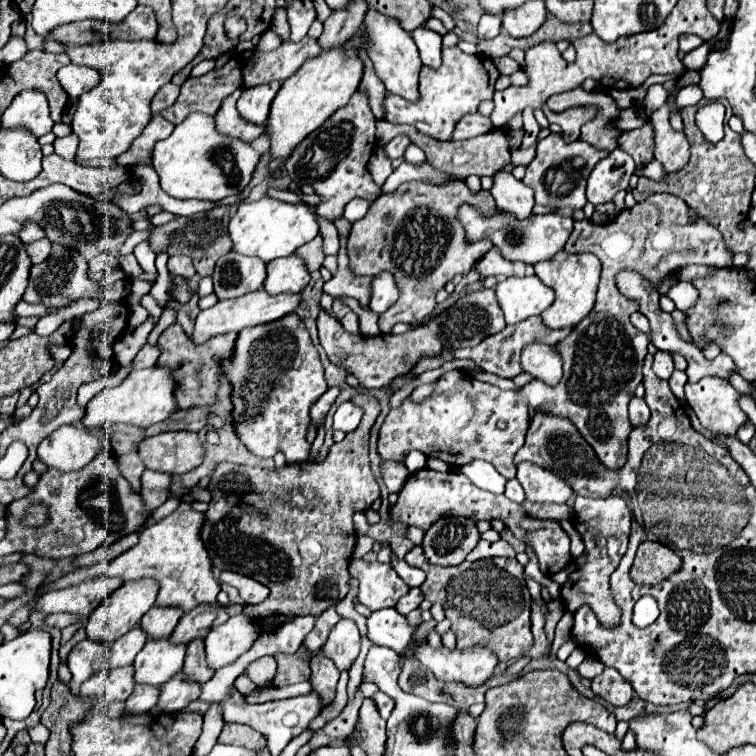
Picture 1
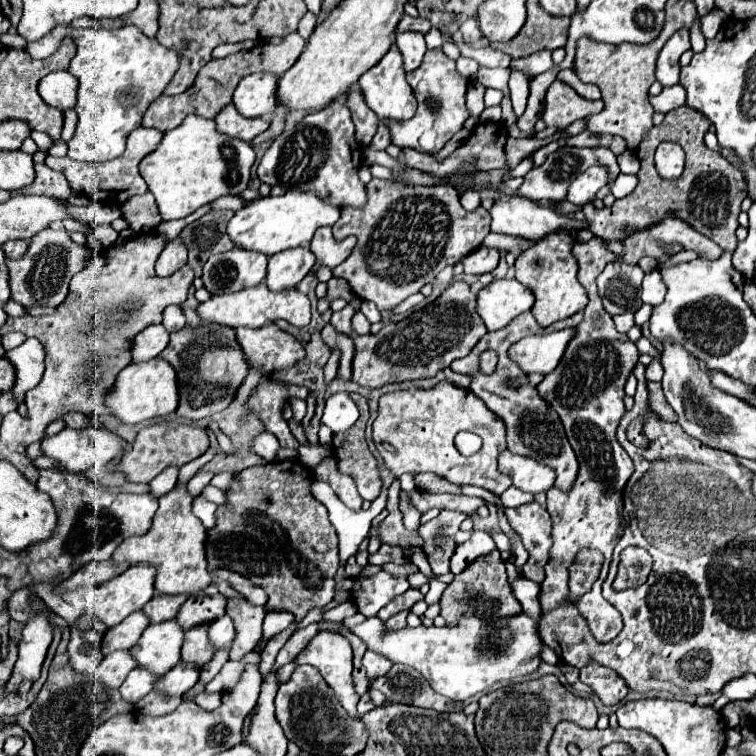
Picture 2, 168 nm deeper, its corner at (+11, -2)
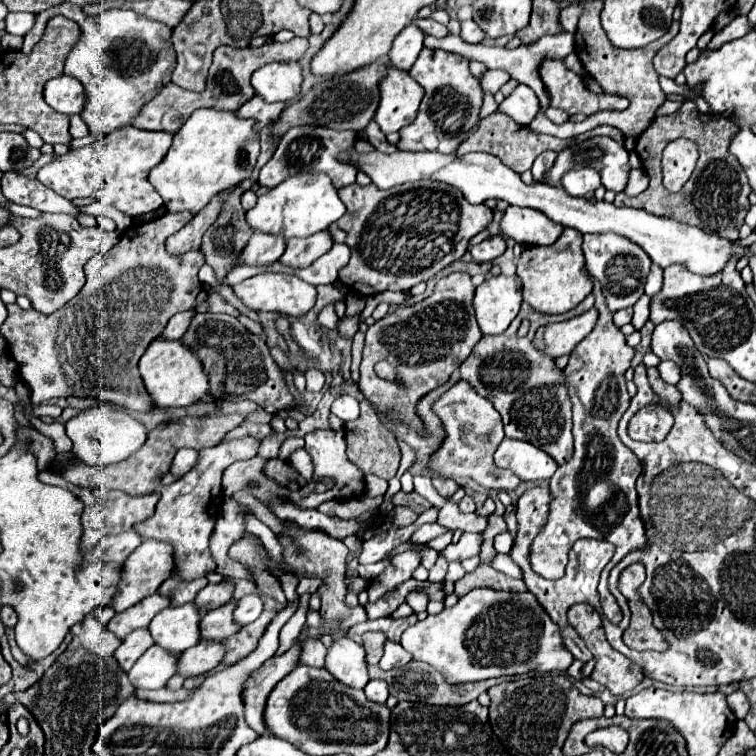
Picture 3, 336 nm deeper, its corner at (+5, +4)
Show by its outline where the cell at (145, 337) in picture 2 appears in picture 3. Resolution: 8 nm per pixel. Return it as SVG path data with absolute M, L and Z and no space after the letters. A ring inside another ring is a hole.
M185 311L185 313L177 313L169 319L165 331L163 331L163 339L181 339L191 323L191 319L195 317L195 311Z

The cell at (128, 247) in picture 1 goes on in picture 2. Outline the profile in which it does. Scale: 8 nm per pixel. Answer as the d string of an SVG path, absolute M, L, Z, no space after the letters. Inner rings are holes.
M189 115L183 123L163 135L159 149L139 163L141 177L155 195L161 219L185 217L197 207L215 201L221 195L239 195L247 189L255 151L249 143L217 133L213 119Z

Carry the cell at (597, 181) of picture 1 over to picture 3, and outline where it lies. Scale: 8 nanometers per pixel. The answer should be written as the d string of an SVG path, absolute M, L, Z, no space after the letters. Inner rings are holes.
M585 167L585 169L571 169L563 175L561 179L563 189L573 195L573 197L583 197L591 191L595 191L601 185L601 177L595 169Z

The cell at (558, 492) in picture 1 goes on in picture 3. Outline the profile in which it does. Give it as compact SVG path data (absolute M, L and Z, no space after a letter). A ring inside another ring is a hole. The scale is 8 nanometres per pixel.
M507 437L495 451L495 463L503 469L511 469L523 481L549 479L557 469L557 463L551 459L551 455L547 455L539 447Z

